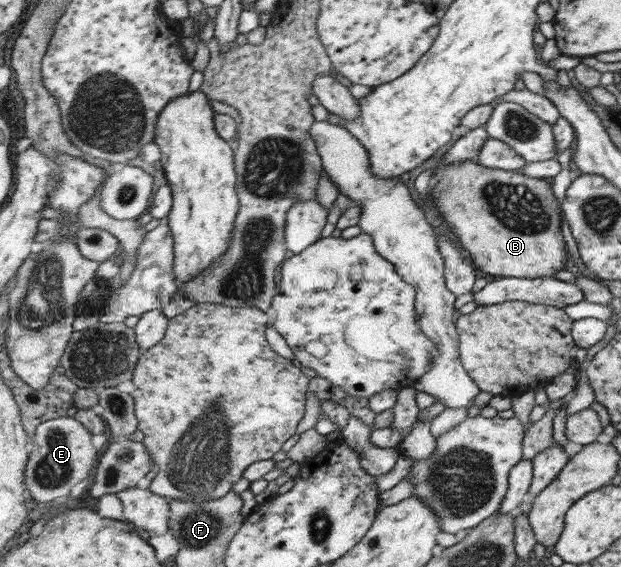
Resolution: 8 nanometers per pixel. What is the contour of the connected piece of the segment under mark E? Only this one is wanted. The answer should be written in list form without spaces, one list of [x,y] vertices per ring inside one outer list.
[[[56,417],[38,426],[30,443],[26,483],[29,494],[38,502],[66,504],[75,486],[92,476],[99,462],[100,450],[92,444],[91,430],[75,417]]]

